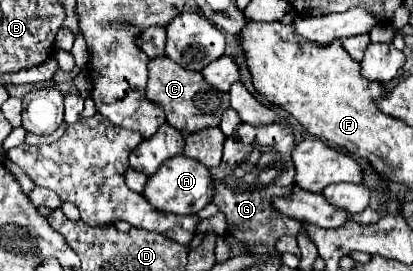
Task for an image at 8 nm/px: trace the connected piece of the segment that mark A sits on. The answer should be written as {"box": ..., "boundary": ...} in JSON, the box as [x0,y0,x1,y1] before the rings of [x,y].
{"box":[143,154,213,216],"boundary":[[[185,154],[173,156],[169,160],[165,160],[165,164],[161,164],[161,168],[153,176],[147,178],[143,196],[145,196],[145,200],[149,200],[149,204],[153,204],[153,208],[157,208],[161,212],[171,212],[171,214],[181,214],[181,216],[197,214],[213,198],[211,174],[203,164],[199,164],[197,160],[193,160]]]}

